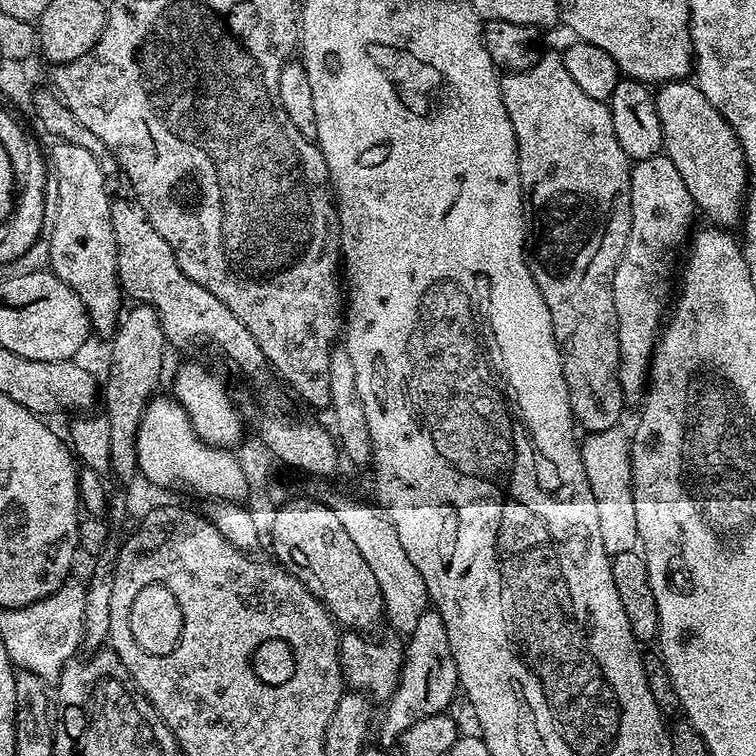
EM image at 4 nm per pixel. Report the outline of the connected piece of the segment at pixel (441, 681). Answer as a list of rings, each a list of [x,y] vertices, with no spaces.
[[[435,610],[424,611],[418,618],[418,622],[407,640],[404,648],[404,665],[400,667],[398,686],[386,702],[385,708],[388,709],[385,710],[384,721],[380,724],[381,741],[379,740],[379,743],[384,746],[389,746],[388,744],[395,745],[404,732],[410,730],[410,726],[414,726],[414,722],[425,720],[439,712],[447,713],[449,711],[448,707],[452,704],[452,699],[455,698],[456,692],[458,696],[458,689],[460,688],[458,666],[454,662],[454,654],[450,654],[450,642],[446,634],[446,626],[442,622],[439,612]]]

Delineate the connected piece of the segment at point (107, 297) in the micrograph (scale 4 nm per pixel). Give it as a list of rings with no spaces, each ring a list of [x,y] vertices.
[[[63,142],[53,143],[52,148],[52,160],[50,156],[50,172],[54,177],[54,215],[50,220],[50,231],[46,236],[46,244],[48,240],[48,260],[50,265],[50,271],[61,279],[62,282],[74,290],[74,294],[81,299],[81,302],[85,306],[85,310],[88,312],[89,322],[91,324],[91,331],[97,336],[105,336],[105,338],[111,337],[116,331],[117,324],[122,319],[122,307],[120,308],[120,300],[122,301],[122,289],[120,287],[120,275],[116,272],[118,270],[118,258],[116,257],[116,239],[114,238],[114,226],[110,222],[110,202],[108,201],[108,191],[104,185],[104,175],[102,174],[102,166],[98,162],[98,158],[94,154],[90,154],[90,150],[82,150],[82,146],[74,146],[73,144],[66,144]]]

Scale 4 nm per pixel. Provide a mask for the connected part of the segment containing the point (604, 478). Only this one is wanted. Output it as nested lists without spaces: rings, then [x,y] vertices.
[[[619,424],[609,430],[587,433],[581,439],[580,446],[583,468],[597,503],[603,548],[611,556],[636,550],[639,545],[632,496],[631,435],[623,428],[624,426]]]

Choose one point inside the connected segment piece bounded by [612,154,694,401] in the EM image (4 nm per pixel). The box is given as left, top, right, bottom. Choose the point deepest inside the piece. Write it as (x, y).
(661, 208)

